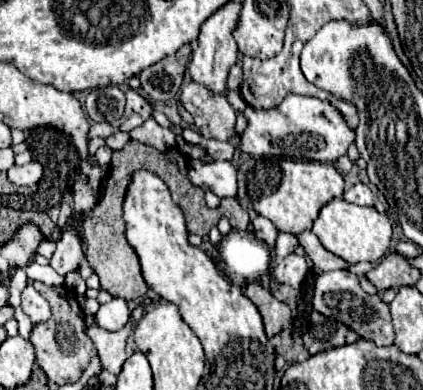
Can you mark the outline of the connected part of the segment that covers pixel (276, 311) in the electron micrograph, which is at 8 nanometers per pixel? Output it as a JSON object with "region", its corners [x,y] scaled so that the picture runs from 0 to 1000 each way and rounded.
{"region":[[[610,723],[586,728],[582,733],[582,759],[605,779],[610,800],[624,815],[624,841],[629,841],[629,862],[643,867],[652,856],[662,856],[667,836],[686,821],[686,790],[652,769],[629,738],[619,738]]]}

